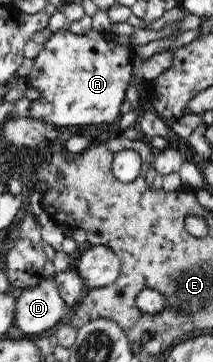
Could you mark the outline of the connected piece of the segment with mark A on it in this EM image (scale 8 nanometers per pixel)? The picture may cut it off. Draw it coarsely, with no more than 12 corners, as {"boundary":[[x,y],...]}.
{"boundary":[[56,30],[26,78],[56,128],[118,121],[134,53]]}

